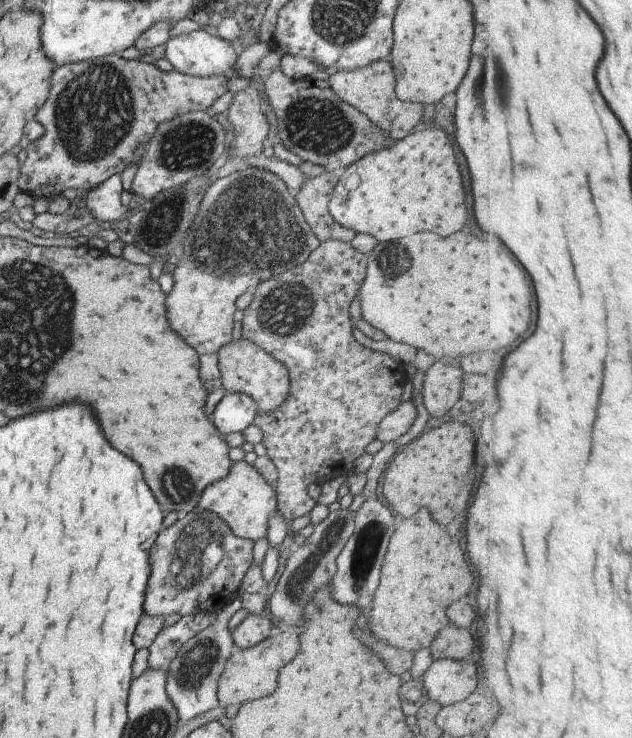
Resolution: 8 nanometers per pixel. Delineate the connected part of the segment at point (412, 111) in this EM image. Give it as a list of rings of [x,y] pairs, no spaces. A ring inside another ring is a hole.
[[[375,60],[367,66],[351,71],[330,72],[326,81],[329,89],[337,98],[341,98],[345,104],[353,106],[360,114],[369,118],[375,126],[379,126],[384,133],[389,134],[389,138],[403,138],[407,132],[419,127],[423,106],[417,102],[399,101],[394,94],[393,84],[395,84],[394,70],[389,60]]]

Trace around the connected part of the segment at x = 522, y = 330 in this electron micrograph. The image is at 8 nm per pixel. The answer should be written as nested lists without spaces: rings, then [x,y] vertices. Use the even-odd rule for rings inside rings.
[[[421,232],[421,234],[413,234],[409,238],[401,238],[401,240],[395,240],[395,242],[377,244],[371,250],[367,260],[369,262],[367,262],[366,274],[357,294],[361,319],[367,322],[369,326],[381,331],[387,336],[387,340],[413,346],[417,351],[423,350],[427,354],[431,352],[431,356],[435,356],[435,358],[443,358],[443,356],[461,358],[461,356],[467,356],[467,354],[473,354],[473,352],[499,352],[503,348],[515,346],[515,342],[521,336],[525,336],[529,326],[531,326],[533,290],[531,290],[531,284],[527,282],[527,272],[519,264],[519,260],[515,258],[515,254],[499,238],[477,238],[473,234],[459,234],[459,232],[449,236],[449,238],[439,238],[439,236],[431,234],[431,232]]]

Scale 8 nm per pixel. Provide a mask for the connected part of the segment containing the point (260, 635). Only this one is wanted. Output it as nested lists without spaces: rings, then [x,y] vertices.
[[[250,614],[230,634],[236,649],[247,649],[259,644],[273,632],[273,625],[264,614]]]

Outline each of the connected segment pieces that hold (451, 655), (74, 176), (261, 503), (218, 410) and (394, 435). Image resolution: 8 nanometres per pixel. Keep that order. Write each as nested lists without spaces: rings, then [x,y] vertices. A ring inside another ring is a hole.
[[[444,626],[429,643],[428,648],[432,662],[439,659],[463,661],[463,658],[467,658],[473,652],[473,642],[467,630]]]
[[[115,55],[55,67],[49,78],[47,99],[33,116],[43,127],[44,134],[26,148],[27,158],[19,170],[17,188],[34,193],[78,188],[88,192],[113,174],[121,174],[129,164],[138,163],[143,154],[142,148],[161,122],[185,112],[209,110],[214,99],[227,92],[226,84],[231,75],[195,77],[175,69],[161,72],[154,64],[123,60]]]
[[[232,462],[229,474],[217,480],[199,494],[197,510],[215,514],[233,535],[255,542],[266,537],[267,520],[276,510],[276,495],[273,488],[261,477],[253,465],[247,462]]]
[[[224,392],[221,400],[215,404],[212,413],[212,424],[224,437],[227,434],[240,432],[252,424],[257,414],[256,405],[245,394]]]
[[[411,400],[400,403],[394,412],[381,418],[381,422],[377,424],[375,438],[382,444],[387,444],[403,436],[416,418],[416,410],[412,403]]]

